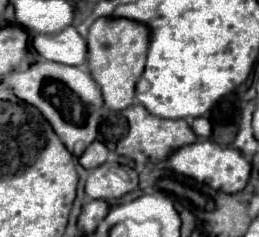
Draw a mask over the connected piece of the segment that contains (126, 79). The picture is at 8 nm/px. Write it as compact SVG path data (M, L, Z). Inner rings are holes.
M102 16L90 26L86 40L88 40L88 68L102 88L106 108L110 110L128 108L134 100L136 82L144 72L144 62L150 44L150 28L130 18Z

